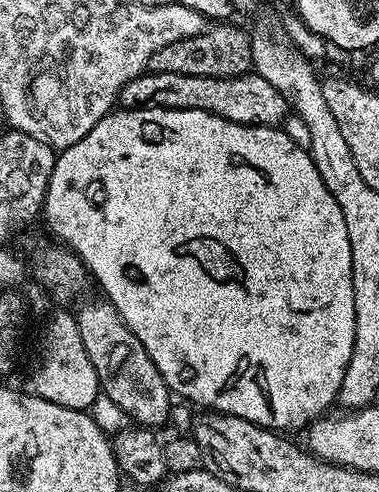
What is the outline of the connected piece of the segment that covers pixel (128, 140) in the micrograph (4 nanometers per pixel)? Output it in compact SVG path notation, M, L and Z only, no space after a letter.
M127 108L127 109L125 109L125 110L114 110L114 111L111 111L111 112L110 112L110 113L109 113L109 114L108 114L108 115L106 115L106 117L104 117L104 119L103 119L103 120L101 120L101 121L100 121L100 122L96 122L96 126L92 126L92 130L91 130L91 131L90 131L90 132L89 132L89 133L88 133L88 134L87 134L87 135L86 135L86 136L85 136L85 137L84 137L84 138L80 138L80 142L76 142L76 143L75 143L75 144L73 144L73 145L72 145L72 146L68 146L68 147L67 147L67 148L64 148L64 149L61 149L61 151L59 151L59 152L58 152L58 153L57 153L57 156L56 156L56 159L55 159L55 162L54 162L54 169L53 169L53 170L52 170L52 178L51 178L51 179L50 179L50 181L49 181L49 182L48 182L48 186L47 186L47 187L46 187L46 202L45 202L45 204L43 204L43 205L42 205L42 211L41 211L41 215L42 215L42 216L43 216L43 217L45 217L45 216L46 216L46 224L47 224L47 226L48 226L48 227L50 227L50 232L51 232L51 234L52 234L52 235L54 235L54 236L51 236L51 237L54 237L54 238L57 238L57 239L58 239L58 240L59 240L59 241L61 241L61 243L63 243L63 244L65 244L65 245L67 245L67 246L69 246L69 247L70 247L70 248L71 248L71 249L72 249L72 250L73 250L73 251L74 251L74 252L75 252L75 253L76 253L76 255L78 255L78 256L79 256L79 258L80 258L80 259L81 259L81 260L82 260L82 263L83 263L83 264L85 264L85 266L86 266L86 268L87 268L87 271L88 271L88 272L89 272L89 275L90 275L90 276L91 276L91 277L93 277L93 279L94 279L94 276L95 276L95 278L96 278L96 279L98 279L98 284L99 284L99 286L100 286L100 287L102 287L102 292L101 292L101 295L102 295L102 296L103 296L103 297L105 297L105 299L107 299L107 300L109 300L109 301L110 301L110 304L111 304L111 306L112 306L112 307L113 307L113 308L114 308L114 309L116 309L116 311L118 311L118 313L119 313L119 314L120 314L120 318L124 318L124 322L125 322L125 323L126 323L126 325L127 325L127 326L128 326L128 330L132 330L132 334L136 334L136 338L140 338L140 346L144 346L144 350L148 350L148 354L149 354L149 355L150 355L150 357L151 357L151 358L152 358L152 362L156 362L156 370L160 370L160 374L161 374L161 375L162 375L162 377L163 377L163 378L164 378L164 382L165 382L165 383L166 383L166 384L167 384L167 385L168 385L168 387L170 387L170 391L171 391L171 393L173 393L173 395L174 395L174 396L175 396L175 397L178 397L178 396L183 396L183 398L184 398L184 399L186 399L186 400L191 400L191 402L192 402L192 403L194 403L194 404L203 404L203 406L204 406L204 407L203 407L203 409L206 409L206 410L213 410L213 411L216 411L216 412L220 412L220 413L223 413L223 414L225 414L225 415L227 415L227 416L235 416L235 417L236 417L236 418L244 418L244 419L245 419L245 420L247 420L247 421L248 421L248 422L252 422L252 423L253 423L253 424L258 424L258 425L259 425L259 426L261 426L261 427L262 427L262 428L268 428L268 429L271 429L271 430L283 430L283 429L282 429L282 428L299 428L299 430L302 430L302 429L305 429L305 428L306 428L306 427L307 427L307 426L309 426L309 425L311 425L311 424L313 424L313 423L314 423L314 421L315 421L315 420L317 420L317 419L319 419L319 417L321 417L321 416L322 416L322 415L323 415L323 413L325 413L325 412L326 412L326 411L327 411L327 409L329 409L329 408L326 408L326 407L328 407L328 406L329 406L329 404L330 404L330 403L331 403L331 404L332 404L332 405L333 405L333 404L334 404L334 403L335 403L335 401L337 401L337 399L338 399L338 391L339 391L339 390L340 390L340 382L344 382L344 370L348 370L348 362L349 362L349 361L350 361L350 359L351 359L351 358L352 358L352 346L353 346L353 345L354 345L354 291L353 291L353 290L352 290L352 246L351 246L351 245L350 245L350 243L349 243L349 242L348 242L348 226L344 226L344 214L340 214L340 206L336 206L336 198L332 198L332 194L328 194L328 186L324 186L324 178L320 178L320 170L316 170L316 166L315 166L315 165L314 165L314 163L313 163L313 162L312 162L312 158L311 158L311 157L310 157L310 153L309 153L309 151L307 151L307 149L305 149L305 148L301 148L301 147L300 147L300 146L296 146L296 142L292 142L292 138L288 138L288 134L287 134L287 133L286 133L286 131L284 131L284 130L279 130L279 129L278 129L278 128L277 128L277 127L274 127L274 126L255 126L255 125L253 125L253 124L237 124L237 123L236 123L236 122L232 122L232 121L231 121L231 120L225 120L225 119L224 119L224 118L220 118L220 117L219 117L219 116L214 116L214 115L213 115L213 114L212 114L212 113L210 113L210 112L205 112L205 111L204 111L204 110L176 110L176 109L175 109L175 108Z

